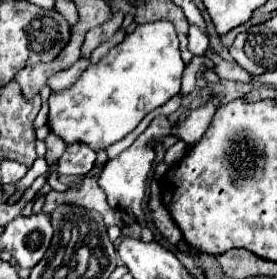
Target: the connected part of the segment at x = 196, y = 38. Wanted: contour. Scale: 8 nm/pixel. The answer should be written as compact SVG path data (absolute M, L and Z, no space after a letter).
M191 25L191 27L189 27L189 51L191 51L193 55L197 55L197 57L205 57L207 45L209 45L207 35L205 35L199 27Z

